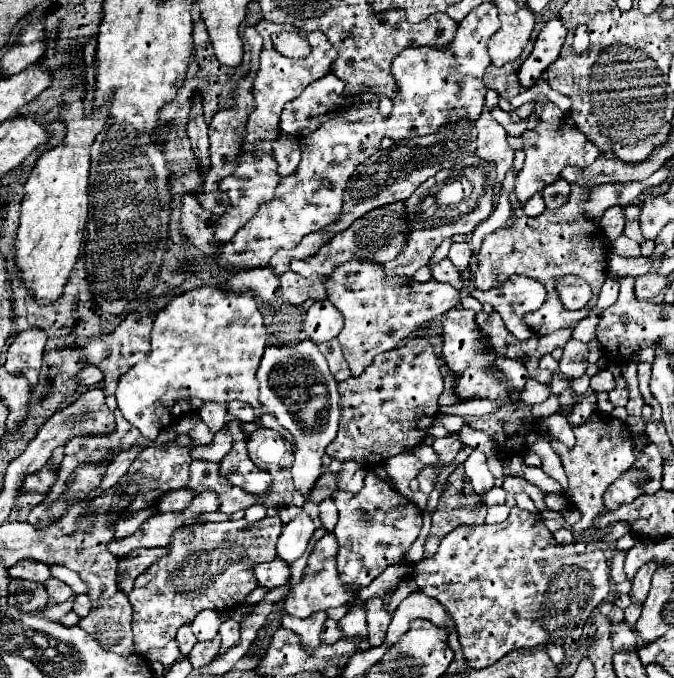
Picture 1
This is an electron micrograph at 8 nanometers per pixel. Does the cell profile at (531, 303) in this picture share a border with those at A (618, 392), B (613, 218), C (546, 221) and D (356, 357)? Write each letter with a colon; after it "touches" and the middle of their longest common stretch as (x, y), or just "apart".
A: apart
B: apart
C: touches (526, 312)
D: touches (477, 299)

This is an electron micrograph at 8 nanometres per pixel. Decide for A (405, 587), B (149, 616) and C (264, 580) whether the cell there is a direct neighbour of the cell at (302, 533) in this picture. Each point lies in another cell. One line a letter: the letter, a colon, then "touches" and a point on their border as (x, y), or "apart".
A: apart
B: touches (276, 541)
C: touches (283, 560)

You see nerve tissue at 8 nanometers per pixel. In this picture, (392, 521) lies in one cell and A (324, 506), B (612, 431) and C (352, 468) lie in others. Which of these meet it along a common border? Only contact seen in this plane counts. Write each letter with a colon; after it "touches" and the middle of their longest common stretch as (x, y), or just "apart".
A: touches (337, 510)
B: apart
C: touches (361, 487)

